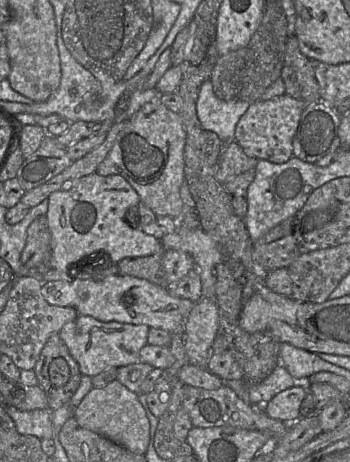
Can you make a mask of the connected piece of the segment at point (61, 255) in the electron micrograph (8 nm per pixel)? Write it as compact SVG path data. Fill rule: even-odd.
M92 173L53 192L47 201L45 217L51 235L51 255L45 269L74 274L95 261L99 262L98 268L103 269L126 257L144 257L165 251L161 240L141 230L137 212L140 197L120 175Z

